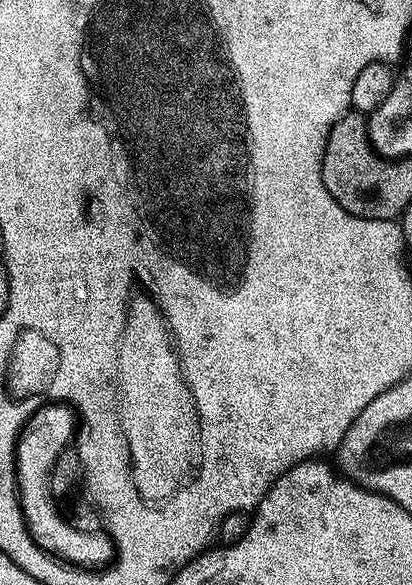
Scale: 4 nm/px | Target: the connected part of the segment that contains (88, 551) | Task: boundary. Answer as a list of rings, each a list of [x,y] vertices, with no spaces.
[[[49,408],[49,412],[41,412],[37,420],[33,420],[37,428],[25,428],[21,431],[21,441],[17,451],[17,460],[21,464],[21,480],[19,487],[25,500],[25,512],[29,516],[25,525],[41,536],[41,544],[49,544],[49,548],[57,548],[61,556],[73,556],[73,560],[105,560],[109,556],[109,544],[105,540],[93,540],[93,536],[77,536],[77,532],[69,532],[65,524],[57,524],[53,520],[53,512],[49,512],[49,500],[45,500],[45,468],[49,468],[49,448],[53,448],[53,432],[69,432],[69,416],[61,412],[61,408]]]

